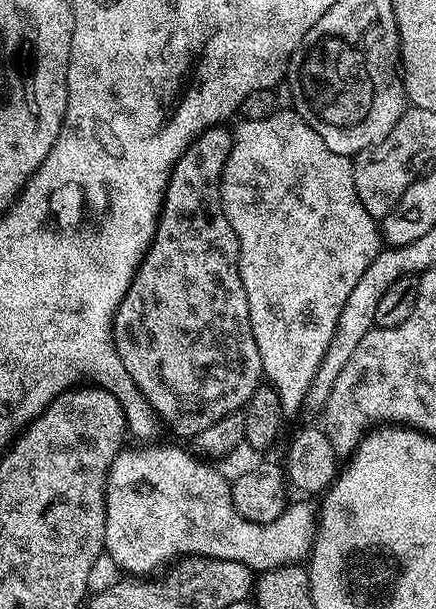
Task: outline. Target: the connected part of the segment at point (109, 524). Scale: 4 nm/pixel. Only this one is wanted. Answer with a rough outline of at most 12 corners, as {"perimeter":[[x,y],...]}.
{"perimeter":[[183,446],[123,448],[104,553],[129,576],[178,560],[304,563],[318,511],[241,518]]}

